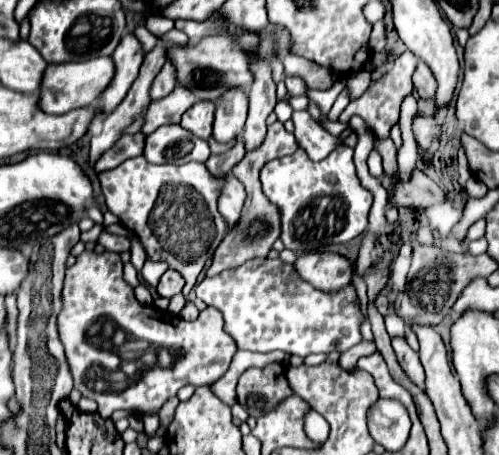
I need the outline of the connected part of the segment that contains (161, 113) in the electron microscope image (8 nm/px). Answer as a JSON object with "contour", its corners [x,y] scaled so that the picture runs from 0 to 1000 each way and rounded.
{"contour":[[[351,189],[347,202],[323,220],[307,220],[291,251],[291,273],[283,277],[283,295],[303,295],[327,273],[359,273],[367,246],[375,246],[395,215],[371,198],[371,189]]]}

